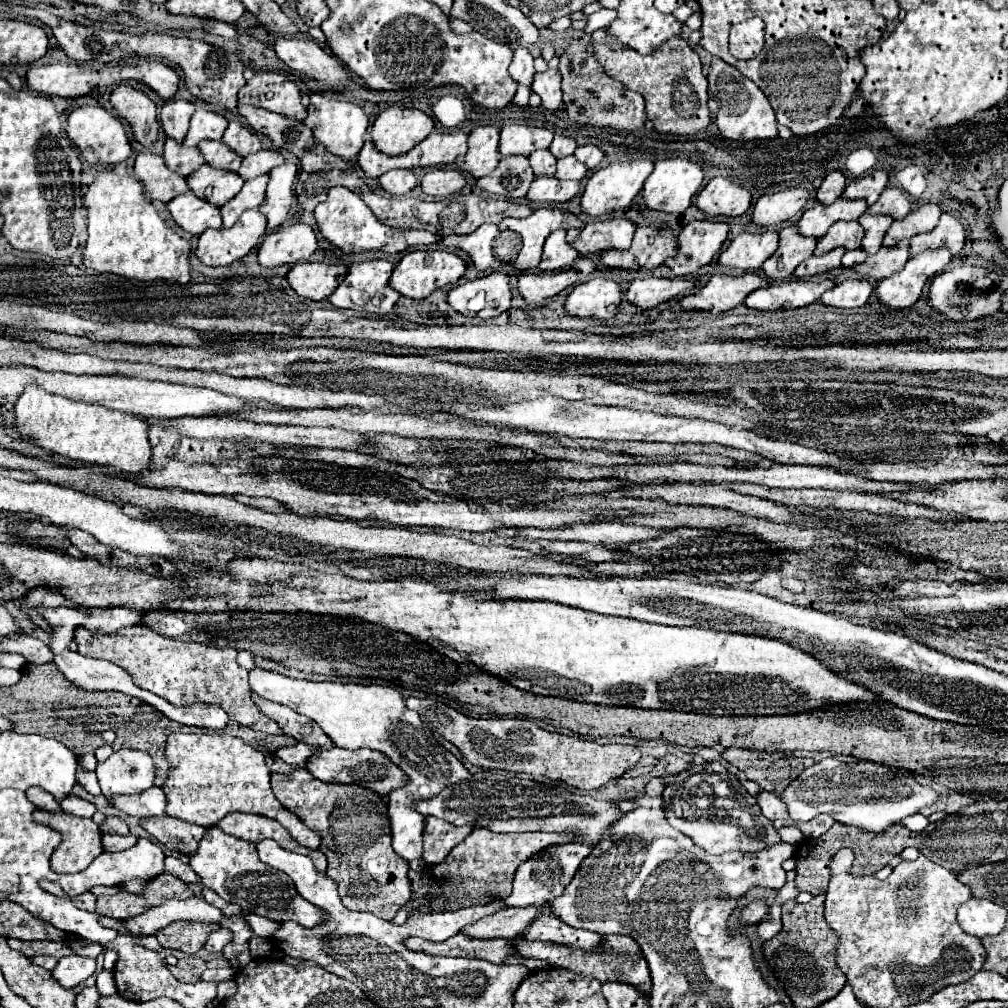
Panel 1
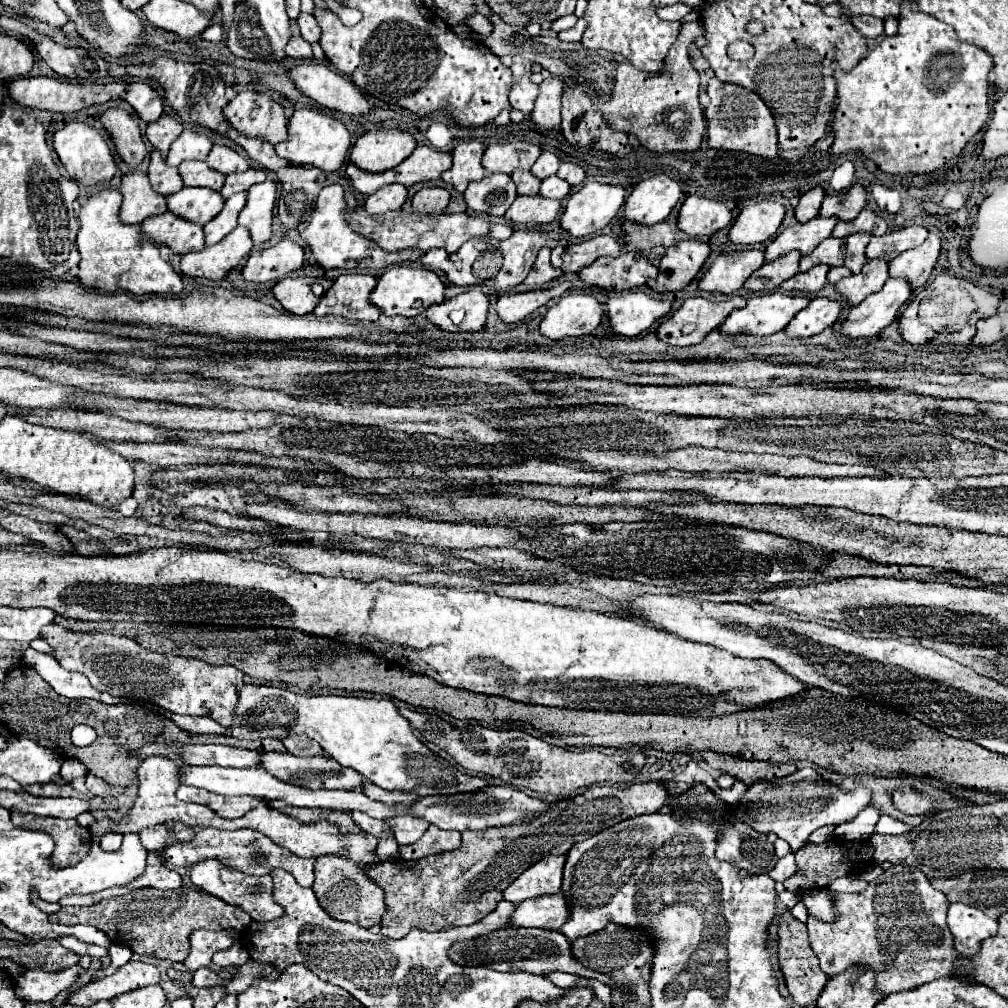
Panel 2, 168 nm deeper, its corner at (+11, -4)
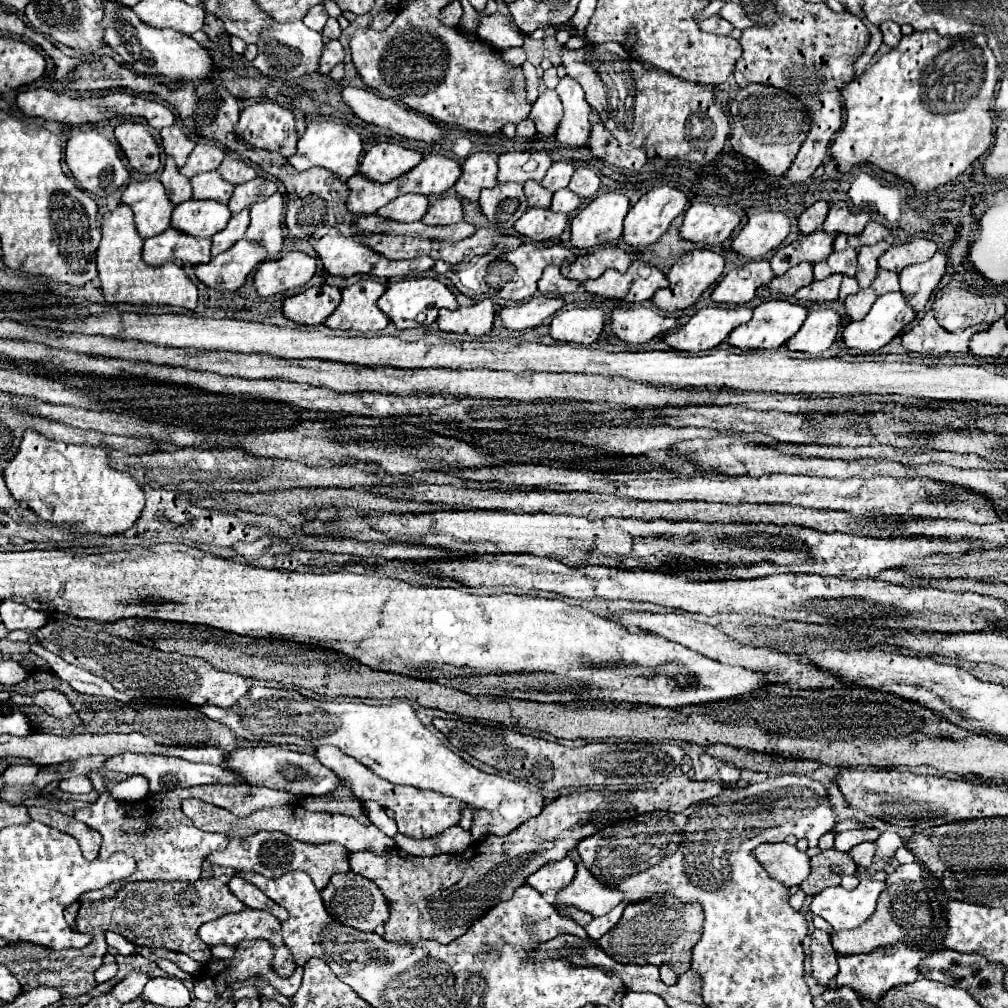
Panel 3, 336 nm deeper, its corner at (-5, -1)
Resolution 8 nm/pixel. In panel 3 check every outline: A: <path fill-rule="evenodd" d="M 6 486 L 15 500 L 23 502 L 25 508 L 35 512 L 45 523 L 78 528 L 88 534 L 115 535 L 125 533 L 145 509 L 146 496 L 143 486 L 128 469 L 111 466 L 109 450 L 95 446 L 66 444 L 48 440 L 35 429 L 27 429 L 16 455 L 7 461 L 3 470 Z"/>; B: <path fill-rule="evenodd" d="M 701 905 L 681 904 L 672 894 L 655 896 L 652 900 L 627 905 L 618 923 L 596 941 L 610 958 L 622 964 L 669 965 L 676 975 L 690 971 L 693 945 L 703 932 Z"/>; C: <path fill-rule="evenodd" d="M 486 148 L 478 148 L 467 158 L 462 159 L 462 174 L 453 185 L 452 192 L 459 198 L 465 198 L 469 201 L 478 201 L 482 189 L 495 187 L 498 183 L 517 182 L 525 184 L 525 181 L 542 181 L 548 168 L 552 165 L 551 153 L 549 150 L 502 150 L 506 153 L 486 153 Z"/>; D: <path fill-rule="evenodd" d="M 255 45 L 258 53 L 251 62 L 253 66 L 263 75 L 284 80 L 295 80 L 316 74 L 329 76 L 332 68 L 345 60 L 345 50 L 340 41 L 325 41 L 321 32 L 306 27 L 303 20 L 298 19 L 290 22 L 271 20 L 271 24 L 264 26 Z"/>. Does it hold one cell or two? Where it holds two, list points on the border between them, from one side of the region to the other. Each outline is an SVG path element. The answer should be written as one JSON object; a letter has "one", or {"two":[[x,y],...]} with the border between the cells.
{"A":"one","B":"one","C":{"two":[[498,153],[496,156],[496,178],[499,182]]},"D":{"two":[[325,41],[320,49],[318,73]]}}

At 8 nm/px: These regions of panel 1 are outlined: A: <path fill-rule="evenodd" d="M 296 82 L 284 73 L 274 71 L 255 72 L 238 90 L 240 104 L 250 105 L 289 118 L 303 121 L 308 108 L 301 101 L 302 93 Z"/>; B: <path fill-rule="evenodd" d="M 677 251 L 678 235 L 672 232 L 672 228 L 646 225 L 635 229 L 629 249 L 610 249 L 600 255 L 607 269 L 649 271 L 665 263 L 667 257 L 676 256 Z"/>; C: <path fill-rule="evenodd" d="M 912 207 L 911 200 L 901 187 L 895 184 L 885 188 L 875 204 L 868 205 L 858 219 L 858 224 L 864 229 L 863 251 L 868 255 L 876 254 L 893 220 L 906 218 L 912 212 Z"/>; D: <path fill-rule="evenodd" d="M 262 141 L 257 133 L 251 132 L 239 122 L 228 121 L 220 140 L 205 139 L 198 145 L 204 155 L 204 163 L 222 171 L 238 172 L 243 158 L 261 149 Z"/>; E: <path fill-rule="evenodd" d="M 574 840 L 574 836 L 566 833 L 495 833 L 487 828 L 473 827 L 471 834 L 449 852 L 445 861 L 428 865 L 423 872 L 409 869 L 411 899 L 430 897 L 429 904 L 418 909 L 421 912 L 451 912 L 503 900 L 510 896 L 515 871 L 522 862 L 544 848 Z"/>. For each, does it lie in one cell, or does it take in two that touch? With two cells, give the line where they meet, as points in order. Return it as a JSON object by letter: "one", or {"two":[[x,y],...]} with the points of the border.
{"A":"one","B":"one","C":{"two":[[867,210],[874,214],[881,212],[894,218]]},"D":{"two":[[221,141],[232,150],[242,158]]},"E":"one"}

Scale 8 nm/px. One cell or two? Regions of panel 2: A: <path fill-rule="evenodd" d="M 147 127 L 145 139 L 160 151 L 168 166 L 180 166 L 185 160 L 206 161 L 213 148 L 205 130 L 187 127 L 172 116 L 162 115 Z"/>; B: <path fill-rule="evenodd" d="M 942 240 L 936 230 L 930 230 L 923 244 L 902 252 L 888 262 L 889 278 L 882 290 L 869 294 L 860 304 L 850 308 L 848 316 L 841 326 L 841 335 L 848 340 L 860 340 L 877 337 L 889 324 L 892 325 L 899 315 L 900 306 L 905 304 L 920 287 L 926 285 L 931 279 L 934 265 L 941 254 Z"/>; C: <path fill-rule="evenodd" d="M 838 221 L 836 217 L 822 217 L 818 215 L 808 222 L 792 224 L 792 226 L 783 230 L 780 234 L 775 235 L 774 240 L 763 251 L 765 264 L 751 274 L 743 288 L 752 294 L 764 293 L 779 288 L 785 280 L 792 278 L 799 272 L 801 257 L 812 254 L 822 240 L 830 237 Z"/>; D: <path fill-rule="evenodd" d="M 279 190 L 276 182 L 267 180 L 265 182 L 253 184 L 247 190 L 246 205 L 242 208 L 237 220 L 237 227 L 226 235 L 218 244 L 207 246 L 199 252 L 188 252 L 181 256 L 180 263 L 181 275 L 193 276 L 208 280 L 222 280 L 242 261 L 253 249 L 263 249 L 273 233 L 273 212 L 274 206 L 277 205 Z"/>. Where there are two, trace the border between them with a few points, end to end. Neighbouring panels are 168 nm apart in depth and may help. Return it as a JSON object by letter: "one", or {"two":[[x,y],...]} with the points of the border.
{"A":{"two":[[186,126],[170,144],[165,159]]},"B":{"two":[[889,277],[902,277],[914,291]]},"C":{"two":[[801,256],[796,250],[792,250],[765,263]]},"D":{"two":[[237,226],[243,226],[247,229],[253,248]]}}

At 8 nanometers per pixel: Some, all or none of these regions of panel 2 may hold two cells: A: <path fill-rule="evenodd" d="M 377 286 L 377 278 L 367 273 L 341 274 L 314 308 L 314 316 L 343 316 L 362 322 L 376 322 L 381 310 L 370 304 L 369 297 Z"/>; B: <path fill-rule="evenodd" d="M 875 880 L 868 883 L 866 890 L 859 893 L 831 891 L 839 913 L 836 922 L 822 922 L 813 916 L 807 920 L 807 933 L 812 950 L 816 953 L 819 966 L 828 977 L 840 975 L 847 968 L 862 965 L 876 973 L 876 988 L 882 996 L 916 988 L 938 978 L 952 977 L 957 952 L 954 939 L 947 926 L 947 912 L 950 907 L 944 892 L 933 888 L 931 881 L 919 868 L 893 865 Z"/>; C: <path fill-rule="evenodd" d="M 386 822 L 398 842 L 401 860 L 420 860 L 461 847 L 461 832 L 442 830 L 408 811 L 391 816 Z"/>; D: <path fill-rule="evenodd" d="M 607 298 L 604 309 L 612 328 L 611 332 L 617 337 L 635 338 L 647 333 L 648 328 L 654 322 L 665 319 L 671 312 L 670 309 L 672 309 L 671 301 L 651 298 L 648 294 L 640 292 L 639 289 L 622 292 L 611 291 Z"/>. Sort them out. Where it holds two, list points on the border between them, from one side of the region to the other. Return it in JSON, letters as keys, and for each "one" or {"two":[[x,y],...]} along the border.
{"A":"one","B":"one","C":{"two":[[430,825],[417,840],[399,845]]},"D":"one"}

